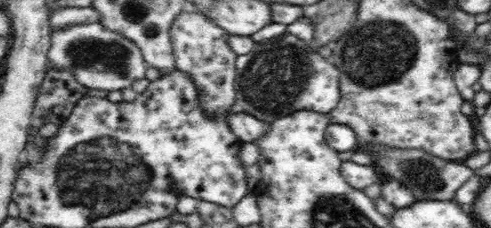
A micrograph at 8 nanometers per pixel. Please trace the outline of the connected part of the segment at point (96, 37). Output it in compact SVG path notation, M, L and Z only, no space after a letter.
M99 21L74 23L62 29L50 29L48 59L50 68L70 68L70 72L74 72L76 80L83 86L106 89L108 92L131 87L134 81L145 77L148 69L142 50L133 41L106 29Z

